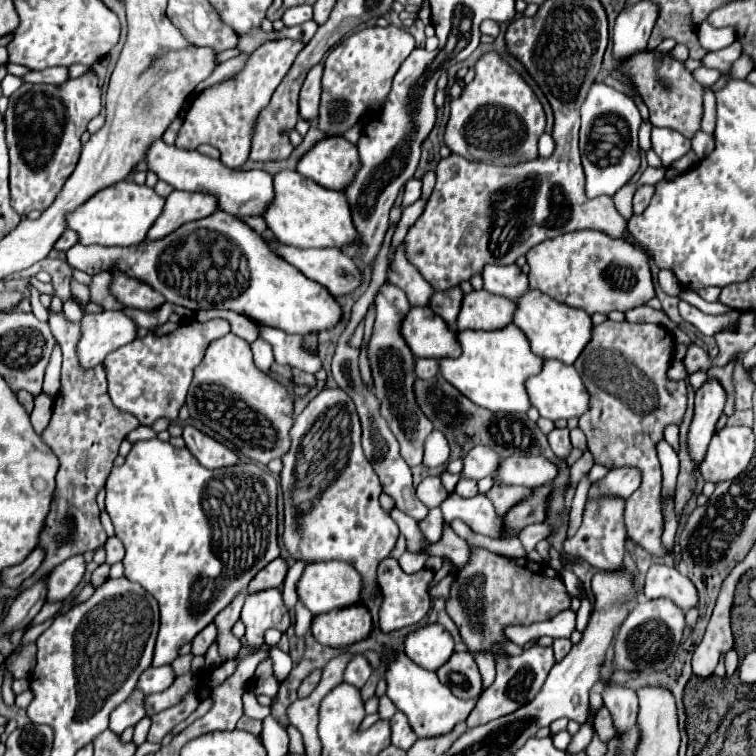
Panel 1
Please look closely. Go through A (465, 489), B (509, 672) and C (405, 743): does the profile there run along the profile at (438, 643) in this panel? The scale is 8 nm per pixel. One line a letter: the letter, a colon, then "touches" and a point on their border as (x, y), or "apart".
A: apart
B: apart
C: apart

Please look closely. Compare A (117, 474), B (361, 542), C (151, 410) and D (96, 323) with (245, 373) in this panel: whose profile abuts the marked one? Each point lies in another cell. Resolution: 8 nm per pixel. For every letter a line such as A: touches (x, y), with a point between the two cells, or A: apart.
A: touches (257, 464)
B: touches (289, 440)
C: touches (200, 362)
D: apart

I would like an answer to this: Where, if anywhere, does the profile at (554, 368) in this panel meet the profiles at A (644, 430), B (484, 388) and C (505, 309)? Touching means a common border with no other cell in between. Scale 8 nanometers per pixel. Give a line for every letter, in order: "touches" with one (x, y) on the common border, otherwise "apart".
A: touches (586, 389)
B: touches (528, 380)
C: apart

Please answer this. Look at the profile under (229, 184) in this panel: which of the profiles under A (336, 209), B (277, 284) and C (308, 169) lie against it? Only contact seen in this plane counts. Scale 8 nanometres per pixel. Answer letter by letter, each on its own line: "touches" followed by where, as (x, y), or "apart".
A: touches (273, 194)
B: touches (230, 214)
C: apart

